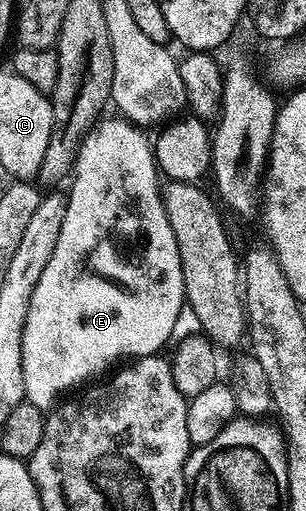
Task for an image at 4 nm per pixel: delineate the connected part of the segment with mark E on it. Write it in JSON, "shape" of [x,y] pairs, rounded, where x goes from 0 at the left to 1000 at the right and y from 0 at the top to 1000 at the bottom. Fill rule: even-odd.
{"shape":[[[405,231],[382,235],[333,233],[304,245],[297,256],[278,264],[275,278],[252,303],[248,323],[232,339],[225,393],[206,399],[199,417],[199,448],[193,466],[180,474],[180,489],[167,497],[167,513],[141,521],[141,536],[127,536],[127,552],[114,552],[114,568],[101,575],[101,591],[88,599],[88,618],[75,638],[69,685],[75,689],[75,755],[82,783],[137,802],[160,802],[190,789],[196,767],[291,744],[327,732],[340,720],[366,722],[379,705],[412,701],[458,701],[497,697],[529,687],[539,671],[556,671],[559,654],[572,640],[572,626],[592,601],[611,593],[605,562],[598,560],[598,521],[585,513],[585,481],[572,481],[572,458],[559,458],[559,434],[546,434],[546,411],[526,393],[529,362],[513,362],[520,331],[503,313],[503,292],[493,288],[490,268],[471,266],[451,245],[425,243]]]}

